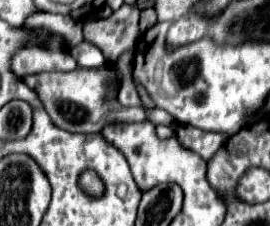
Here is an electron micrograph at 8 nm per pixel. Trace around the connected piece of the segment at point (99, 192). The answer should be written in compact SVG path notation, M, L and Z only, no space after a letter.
M85 170L79 176L79 184L83 184L83 192L91 192L91 196L103 196L105 184L101 182L101 178L97 176L95 170Z

